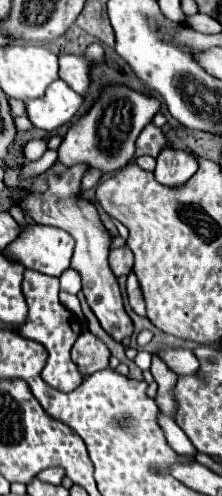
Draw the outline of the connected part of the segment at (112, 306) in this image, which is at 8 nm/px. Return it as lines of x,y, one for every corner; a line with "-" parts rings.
55,162
47,172
47,182
49,190
45,190
41,196
29,196
27,200
21,200
21,206
27,208
31,218
39,224
47,226
57,226
69,232
75,240
75,252
73,252
73,262
71,268
75,268
81,274
83,280
83,294
87,298
87,304
95,312
97,320
101,322
103,330
117,342
123,342
125,338
131,338
133,334
133,322
127,316
121,300
121,292
117,286
117,278
111,272
107,264
107,254
109,254
109,234
105,232
99,214
95,210
95,204
79,198
79,186
83,178
85,168
75,166
75,168
65,168
61,162

